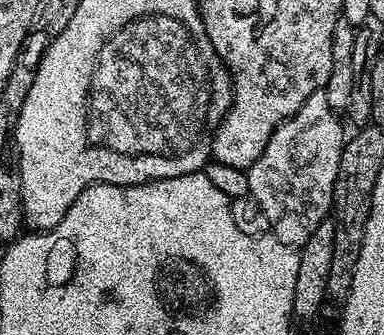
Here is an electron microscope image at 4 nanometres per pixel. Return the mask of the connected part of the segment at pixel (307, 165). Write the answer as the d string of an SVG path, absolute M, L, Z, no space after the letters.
M323 90L314 92L294 116L290 116L270 136L270 144L246 172L248 190L258 209L268 221L271 237L287 246L302 247L314 228L329 217L332 193L338 180L338 164L346 141L345 123L341 115L330 108Z

